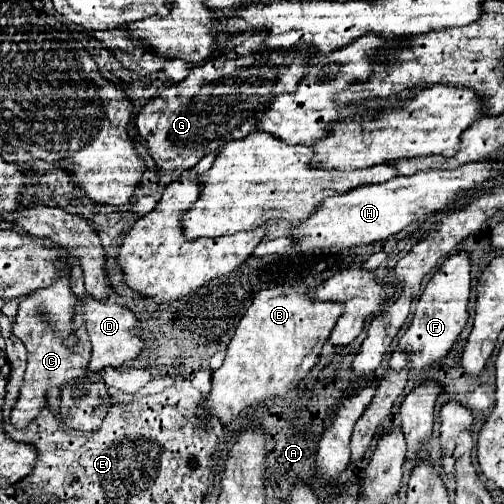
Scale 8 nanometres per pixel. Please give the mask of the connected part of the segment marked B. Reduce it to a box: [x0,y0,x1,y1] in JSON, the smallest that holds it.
[197,287,343,425]

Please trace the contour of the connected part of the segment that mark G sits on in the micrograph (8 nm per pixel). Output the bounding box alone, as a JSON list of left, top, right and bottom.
[135,45,309,175]

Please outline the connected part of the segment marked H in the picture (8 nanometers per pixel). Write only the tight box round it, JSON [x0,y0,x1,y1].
[291,159,501,253]

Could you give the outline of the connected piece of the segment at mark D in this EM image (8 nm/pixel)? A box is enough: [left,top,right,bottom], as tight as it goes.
[75,301,145,373]

